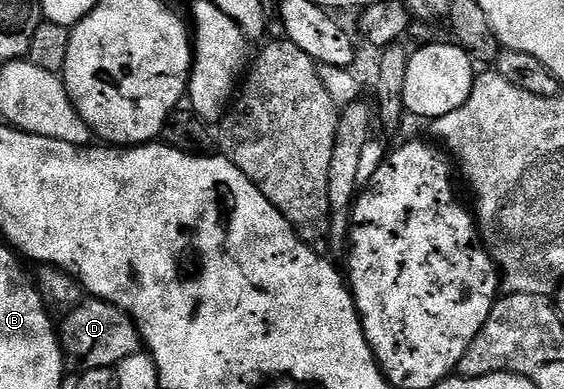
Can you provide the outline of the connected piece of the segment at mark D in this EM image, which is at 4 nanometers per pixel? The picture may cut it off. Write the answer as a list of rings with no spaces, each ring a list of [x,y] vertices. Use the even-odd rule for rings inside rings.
[[[84,299],[63,317],[66,318],[60,321],[60,340],[69,364],[78,371],[114,369],[143,348],[142,333],[134,318],[110,301]]]

